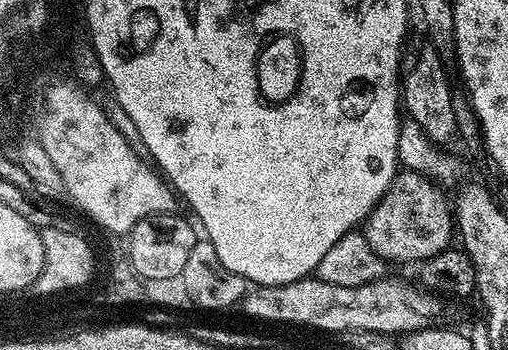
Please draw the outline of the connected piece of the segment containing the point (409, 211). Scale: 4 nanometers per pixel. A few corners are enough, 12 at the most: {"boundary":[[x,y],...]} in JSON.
{"boundary":[[396,171],[361,233],[380,260],[422,262],[453,240],[444,189]]}

